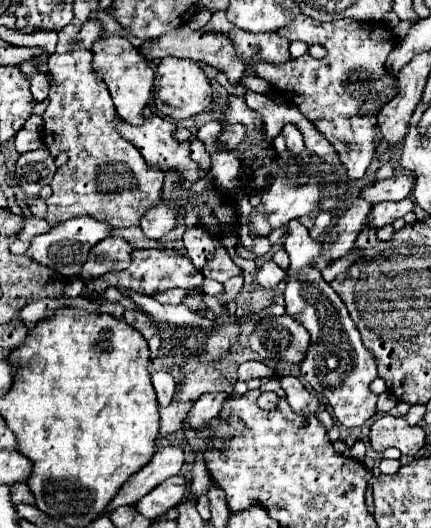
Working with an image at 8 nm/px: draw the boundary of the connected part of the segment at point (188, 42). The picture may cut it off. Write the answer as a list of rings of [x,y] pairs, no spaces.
[[[180,26],[178,30],[172,30],[170,34],[164,34],[156,42],[146,42],[140,52],[148,58],[160,58],[160,60],[166,58],[166,56],[176,56],[176,58],[192,58],[192,60],[198,60],[198,62],[206,62],[208,66],[226,74],[226,78],[232,86],[240,84],[240,80],[244,76],[244,70],[246,70],[244,60],[238,54],[234,54],[236,50],[232,46],[232,40],[224,32],[218,34],[216,30],[202,30],[202,28],[200,30],[190,30],[188,26]]]

